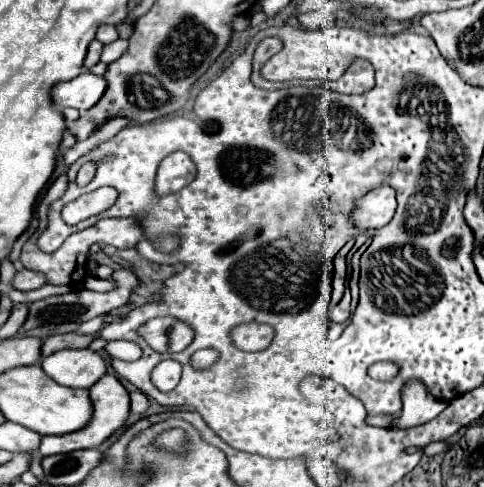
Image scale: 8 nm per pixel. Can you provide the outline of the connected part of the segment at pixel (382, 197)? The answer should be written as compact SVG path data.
M376 186L356 202L352 218L358 228L386 226L396 210L396 194L390 186Z

